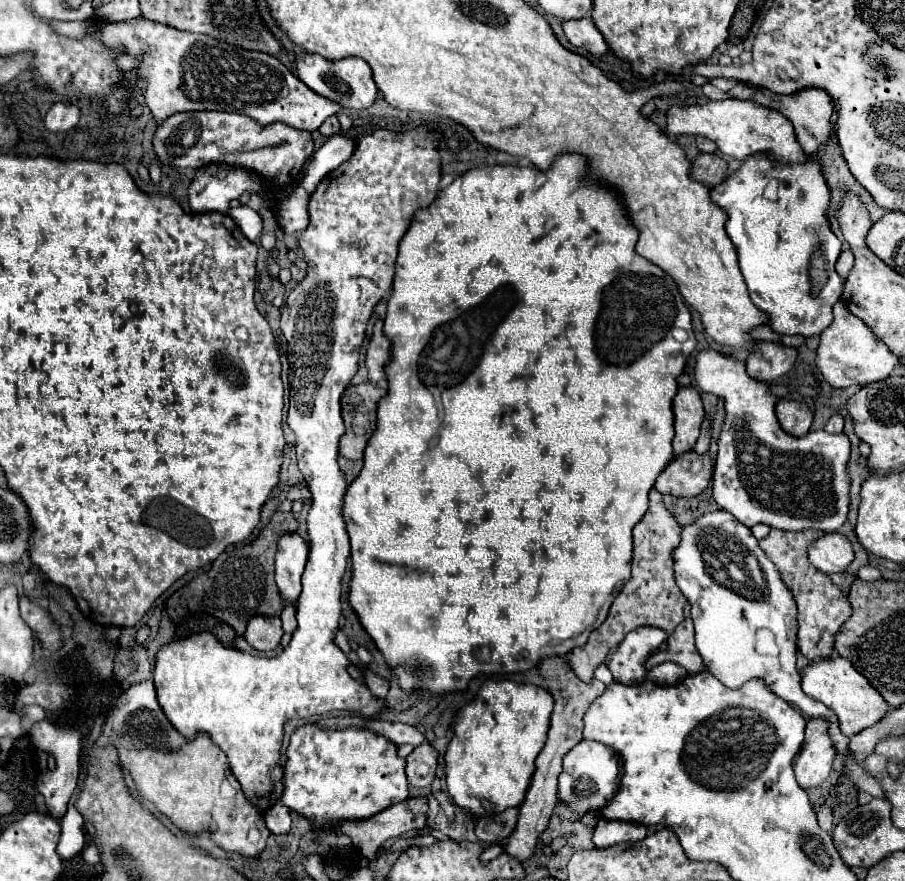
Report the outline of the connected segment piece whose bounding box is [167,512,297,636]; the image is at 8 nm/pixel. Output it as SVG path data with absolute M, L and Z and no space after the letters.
M277 512L271 522L261 530L261 534L241 550L223 552L213 562L213 580L207 574L197 576L187 584L183 592L173 594L167 600L169 616L177 622L183 612L207 612L211 616L227 622L237 636L243 636L245 624L251 616L279 616L281 614L281 596L277 594L277 586L273 580L273 554L277 548L277 540L297 530L297 520L289 512Z

